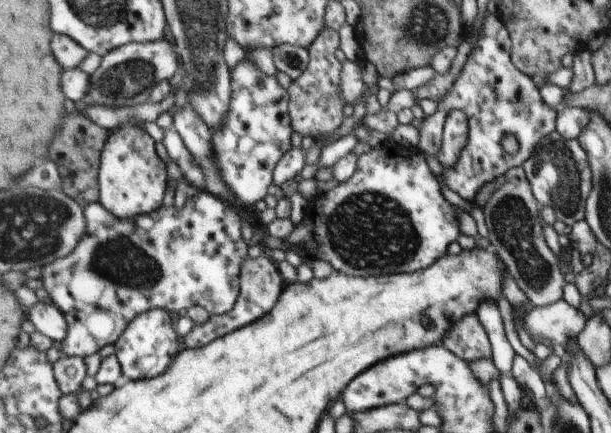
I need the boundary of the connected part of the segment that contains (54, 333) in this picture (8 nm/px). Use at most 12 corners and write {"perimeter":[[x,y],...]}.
{"perimeter":[[37,302],[29,321],[37,332],[63,341],[67,322],[55,306]]}

